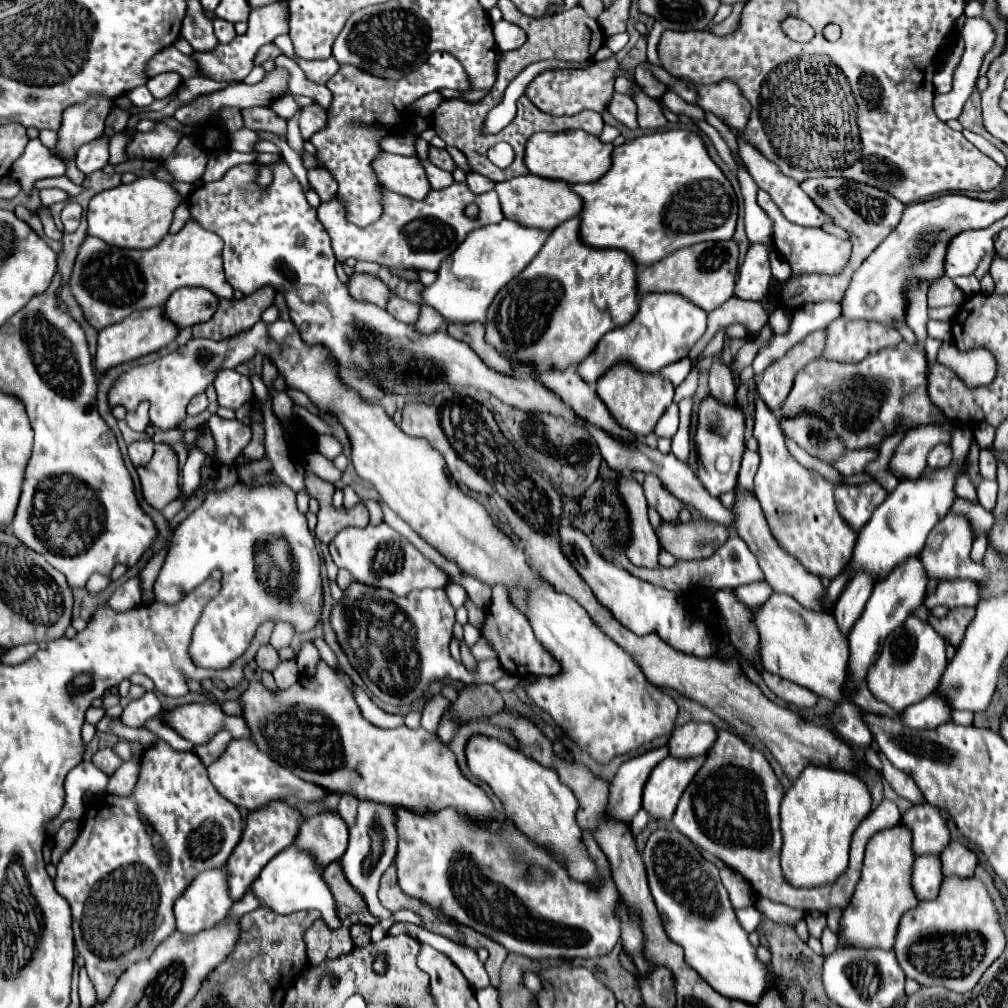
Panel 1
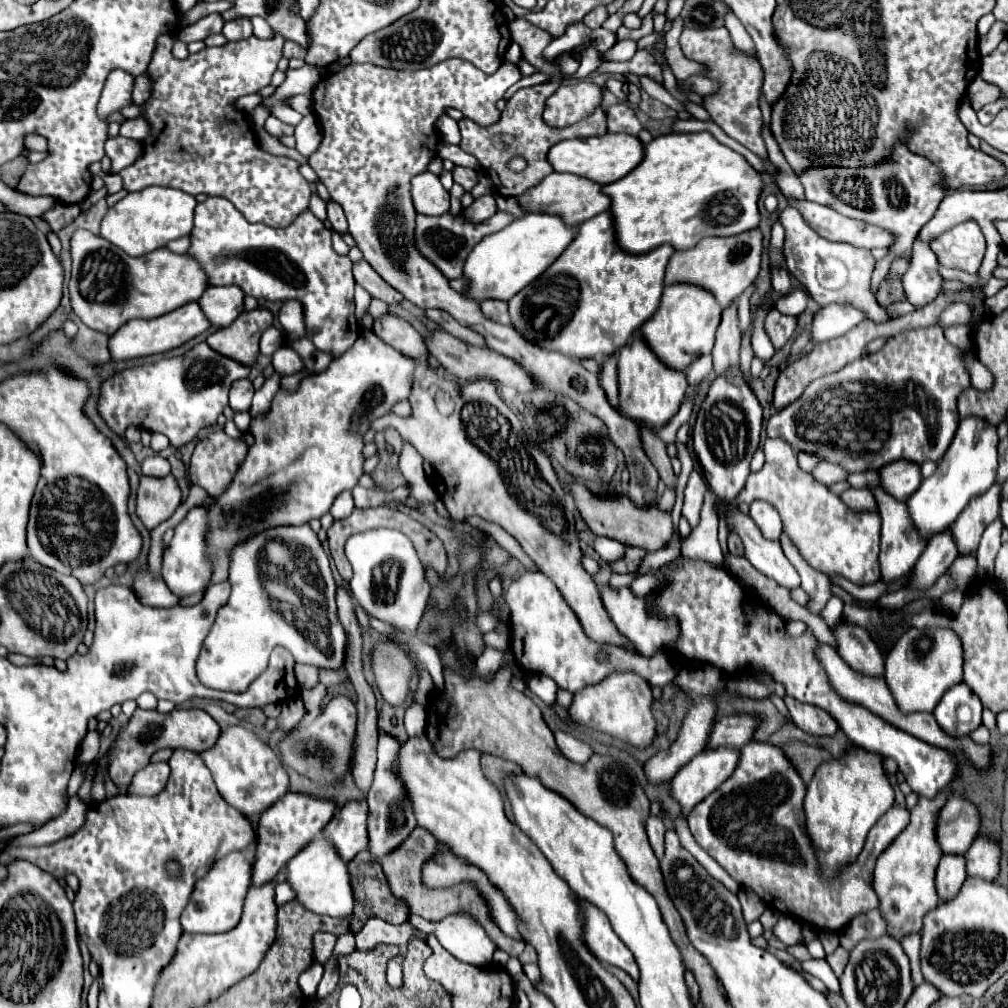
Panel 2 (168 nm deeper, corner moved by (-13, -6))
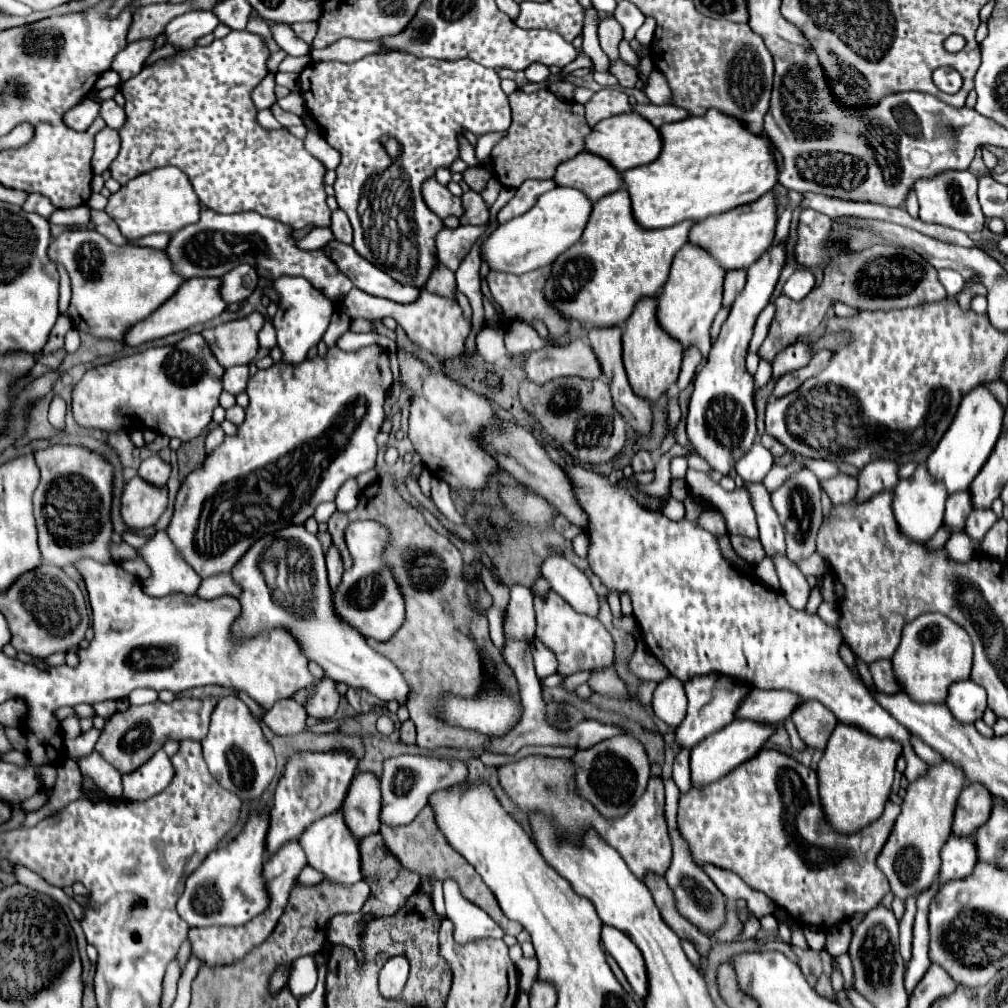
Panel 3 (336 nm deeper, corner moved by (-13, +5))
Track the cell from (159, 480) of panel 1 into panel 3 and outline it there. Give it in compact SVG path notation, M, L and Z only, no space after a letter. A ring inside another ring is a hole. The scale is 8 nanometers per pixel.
M133 477L123 491L121 497L121 515L123 521L133 529L153 527L163 511L167 509L169 491L167 485L157 489L157 485L149 485L149 481L141 481L141 477Z

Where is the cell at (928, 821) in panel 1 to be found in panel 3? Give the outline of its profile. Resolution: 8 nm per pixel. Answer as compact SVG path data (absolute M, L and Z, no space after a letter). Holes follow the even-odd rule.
M981 783L965 785L955 807L951 833L957 837L973 835L989 819L991 807L991 793Z

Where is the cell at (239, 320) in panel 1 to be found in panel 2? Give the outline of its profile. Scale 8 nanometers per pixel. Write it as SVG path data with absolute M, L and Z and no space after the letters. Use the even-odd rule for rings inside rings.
M265 308L243 312L233 324L213 332L207 338L207 344L215 352L243 366L253 366L259 356L259 338L263 330L267 330L271 324L273 314Z

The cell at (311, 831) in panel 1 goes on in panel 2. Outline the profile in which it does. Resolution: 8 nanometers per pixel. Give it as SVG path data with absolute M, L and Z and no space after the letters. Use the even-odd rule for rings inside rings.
M367 800L345 802L331 822L325 826L323 836L333 840L339 856L351 862L361 850L367 848Z

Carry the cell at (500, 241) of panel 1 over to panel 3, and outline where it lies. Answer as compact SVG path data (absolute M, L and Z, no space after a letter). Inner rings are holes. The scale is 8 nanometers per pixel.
M555 187L539 197L539 201L523 215L497 225L497 229L481 243L481 259L491 271L521 275L533 269L547 267L579 241L591 213L591 201L571 187Z

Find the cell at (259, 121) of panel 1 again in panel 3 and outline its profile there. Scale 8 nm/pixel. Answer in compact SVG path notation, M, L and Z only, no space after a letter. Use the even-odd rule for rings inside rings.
M275 103L273 107L271 107L271 111L273 111L273 115L275 115L275 119L283 125L283 127L291 127L291 125L301 125L301 117L297 117L297 115L293 115L293 113L287 113L287 111L283 111L283 109L279 109L279 105Z

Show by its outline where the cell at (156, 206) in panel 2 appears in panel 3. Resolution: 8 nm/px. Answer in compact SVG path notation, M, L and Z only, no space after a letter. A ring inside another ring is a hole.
M159 167L159 169L153 169L153 171L137 177L137 179L131 179L125 187L121 187L117 193L113 193L109 197L105 213L117 223L117 227L121 229L121 233L127 241L137 241L137 239L147 237L151 233L171 233L173 235L179 229L183 229L185 225L191 225L191 223L199 221L199 197L193 193L191 183L181 169Z

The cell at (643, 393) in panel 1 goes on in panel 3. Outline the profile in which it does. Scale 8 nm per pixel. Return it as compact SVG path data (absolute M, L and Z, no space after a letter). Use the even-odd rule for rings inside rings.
M653 299L639 301L629 321L625 321L623 329L623 363L629 385L639 397L651 403L655 403L663 393L667 393L675 385L683 359L683 347L677 341L673 341L669 335L665 335L665 331L657 325L655 317L657 317L655 301Z

